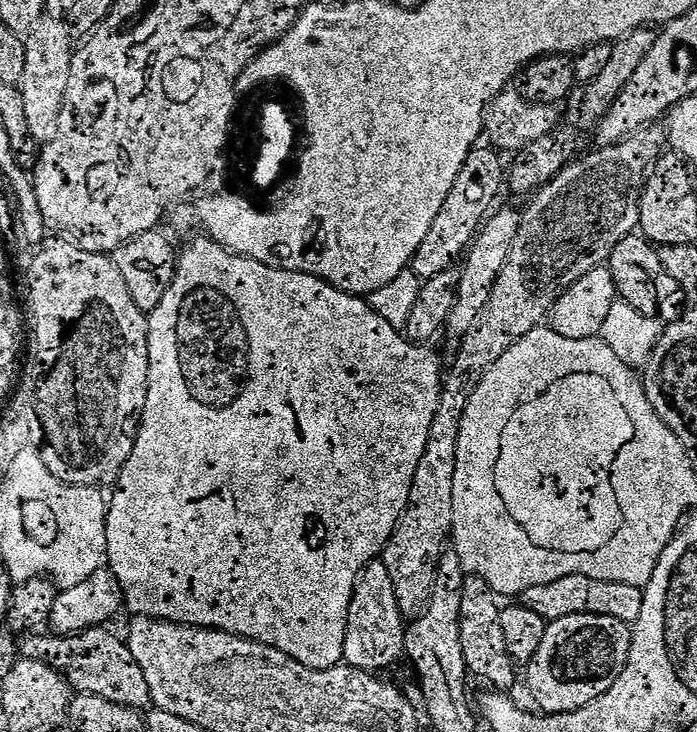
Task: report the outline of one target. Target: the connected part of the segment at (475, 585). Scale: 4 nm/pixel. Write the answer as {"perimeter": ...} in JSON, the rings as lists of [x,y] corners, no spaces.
{"perimeter":[[[465,575],[462,586],[462,610],[460,611],[460,629],[462,630],[462,654],[466,658],[466,666],[473,677],[476,676],[486,683],[492,684],[496,690],[512,690],[516,684],[517,665],[512,663],[510,654],[506,650],[506,637],[502,634],[502,618],[500,617],[501,601],[498,593],[486,582],[483,576]]]}

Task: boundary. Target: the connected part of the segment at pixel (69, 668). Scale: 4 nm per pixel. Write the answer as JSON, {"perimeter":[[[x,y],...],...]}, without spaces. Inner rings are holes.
{"perimeter":[[[107,627],[90,628],[70,636],[59,636],[50,632],[34,632],[19,643],[23,659],[42,661],[50,665],[69,681],[73,691],[91,694],[126,705],[137,710],[145,709],[151,703],[142,668],[135,661],[127,643],[108,632]]]}

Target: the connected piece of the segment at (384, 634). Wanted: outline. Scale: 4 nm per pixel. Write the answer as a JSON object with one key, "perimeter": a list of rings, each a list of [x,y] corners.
{"perimeter":[[[383,559],[371,560],[357,580],[350,602],[343,663],[364,672],[379,673],[379,668],[388,668],[404,656],[405,631],[406,619],[399,610],[390,570],[386,570]]]}

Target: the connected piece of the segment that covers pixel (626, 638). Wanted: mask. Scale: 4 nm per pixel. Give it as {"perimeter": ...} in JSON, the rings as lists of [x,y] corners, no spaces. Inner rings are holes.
{"perimeter":[[[570,614],[566,618],[551,621],[546,638],[542,638],[542,646],[538,646],[538,654],[534,654],[534,658],[526,665],[528,688],[536,699],[535,707],[544,714],[562,714],[584,708],[590,702],[602,698],[602,694],[606,694],[606,690],[618,682],[618,674],[622,674],[626,666],[631,645],[632,628],[618,618],[598,614]]]}

